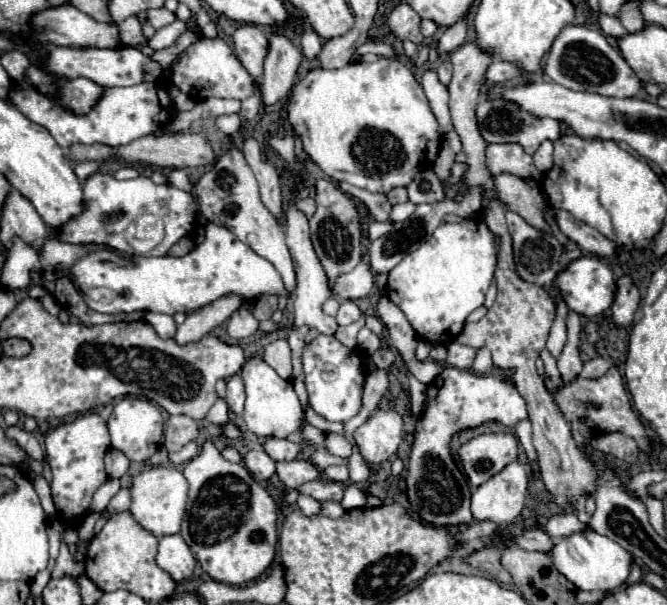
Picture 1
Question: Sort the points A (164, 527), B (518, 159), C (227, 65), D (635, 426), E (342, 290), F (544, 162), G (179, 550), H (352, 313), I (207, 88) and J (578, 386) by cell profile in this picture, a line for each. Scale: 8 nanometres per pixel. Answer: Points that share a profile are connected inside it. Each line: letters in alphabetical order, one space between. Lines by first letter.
A
B
C I
D J
E
F
G
H

